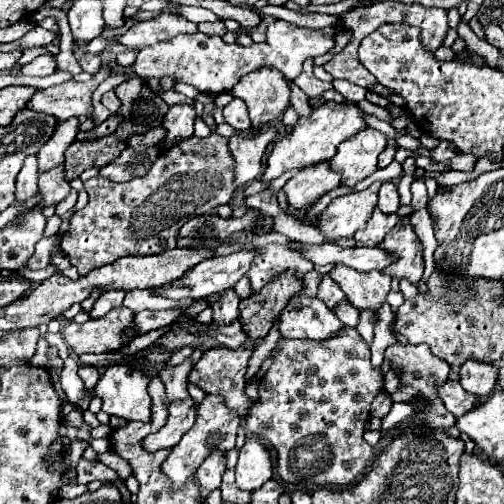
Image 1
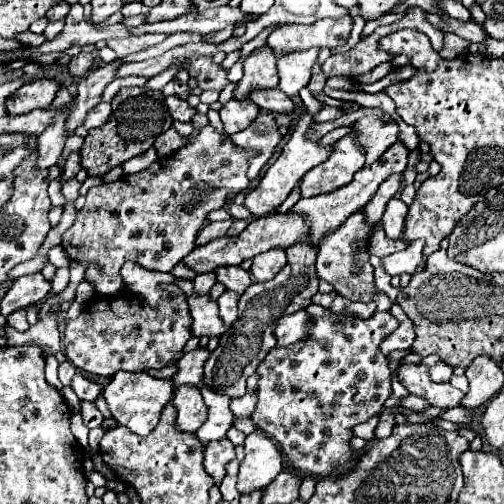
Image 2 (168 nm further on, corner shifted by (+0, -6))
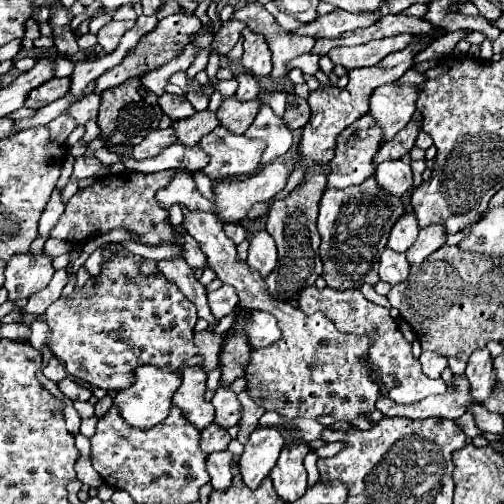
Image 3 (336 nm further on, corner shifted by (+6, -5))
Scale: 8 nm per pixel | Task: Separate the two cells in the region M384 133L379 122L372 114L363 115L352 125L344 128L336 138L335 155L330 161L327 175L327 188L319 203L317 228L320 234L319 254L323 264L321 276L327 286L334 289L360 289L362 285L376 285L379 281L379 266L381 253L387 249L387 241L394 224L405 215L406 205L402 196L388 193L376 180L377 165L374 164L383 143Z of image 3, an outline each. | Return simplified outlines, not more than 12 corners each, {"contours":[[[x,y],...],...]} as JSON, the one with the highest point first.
{"contours":[[[372,114],[336,138],[327,188],[360,185],[376,174],[384,133]],[[376,176],[326,188],[317,228],[334,289],[379,281],[381,253],[405,215]]]}

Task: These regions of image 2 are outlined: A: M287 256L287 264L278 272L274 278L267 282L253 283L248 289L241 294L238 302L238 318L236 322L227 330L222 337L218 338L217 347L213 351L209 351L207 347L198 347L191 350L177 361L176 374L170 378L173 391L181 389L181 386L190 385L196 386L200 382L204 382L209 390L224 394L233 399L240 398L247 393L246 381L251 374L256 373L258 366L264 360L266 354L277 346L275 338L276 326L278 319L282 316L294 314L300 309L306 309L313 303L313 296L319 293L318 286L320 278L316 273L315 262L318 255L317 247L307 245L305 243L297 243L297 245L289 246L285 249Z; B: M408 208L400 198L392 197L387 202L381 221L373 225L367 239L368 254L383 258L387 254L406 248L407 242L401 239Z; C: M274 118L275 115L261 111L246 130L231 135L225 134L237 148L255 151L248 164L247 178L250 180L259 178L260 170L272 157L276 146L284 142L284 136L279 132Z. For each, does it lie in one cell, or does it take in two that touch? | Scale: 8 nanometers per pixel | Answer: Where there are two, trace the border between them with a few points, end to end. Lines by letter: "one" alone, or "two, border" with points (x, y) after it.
A: two, border (211, 351), (203, 366), (202, 381)
B: two, border (380, 221), (383, 231), (389, 237), (400, 239)
C: one

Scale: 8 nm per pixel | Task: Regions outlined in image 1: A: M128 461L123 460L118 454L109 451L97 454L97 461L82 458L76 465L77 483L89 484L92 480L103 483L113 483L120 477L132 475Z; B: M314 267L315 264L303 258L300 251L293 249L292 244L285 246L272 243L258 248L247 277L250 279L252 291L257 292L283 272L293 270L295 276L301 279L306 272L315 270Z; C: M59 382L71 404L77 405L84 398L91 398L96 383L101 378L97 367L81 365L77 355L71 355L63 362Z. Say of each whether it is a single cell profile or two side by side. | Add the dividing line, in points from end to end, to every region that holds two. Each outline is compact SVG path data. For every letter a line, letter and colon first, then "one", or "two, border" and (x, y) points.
A: two, border (97, 461), (99, 460), (108, 465), (121, 476)
B: one
C: two, border (80, 364), (76, 373), (84, 386), (91, 392)

